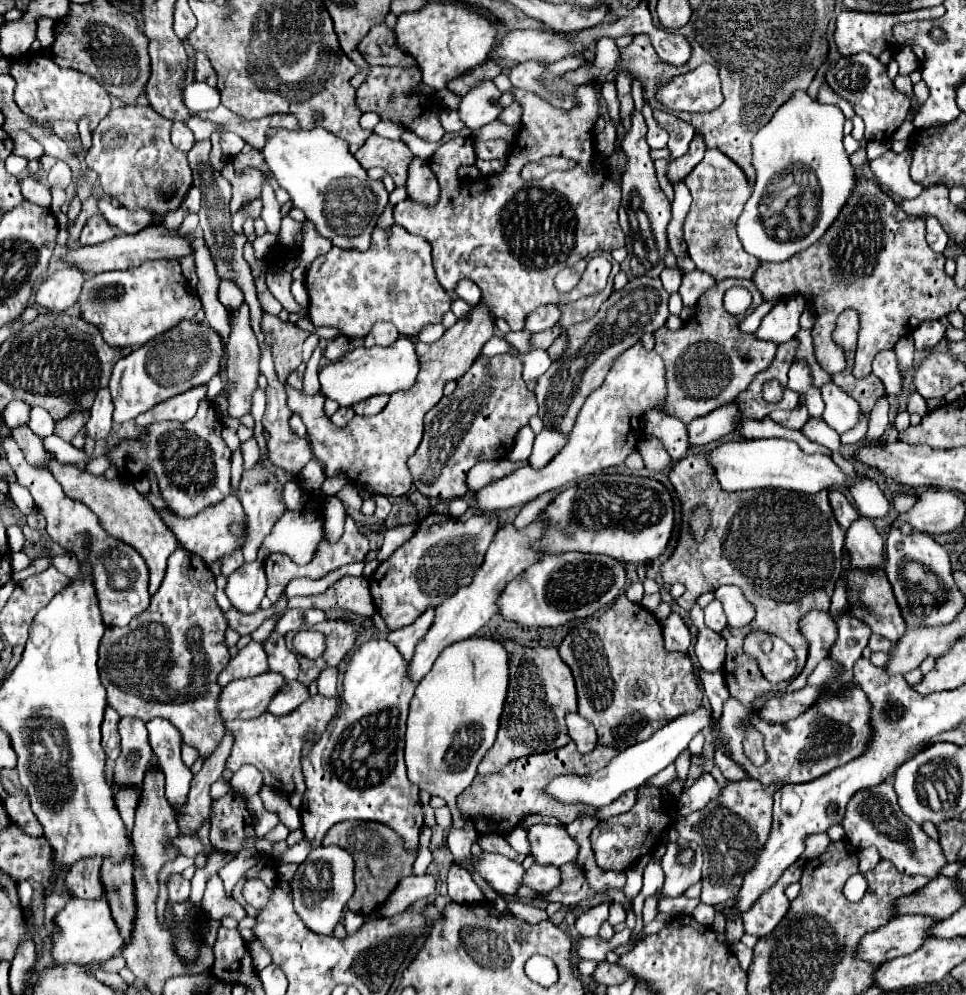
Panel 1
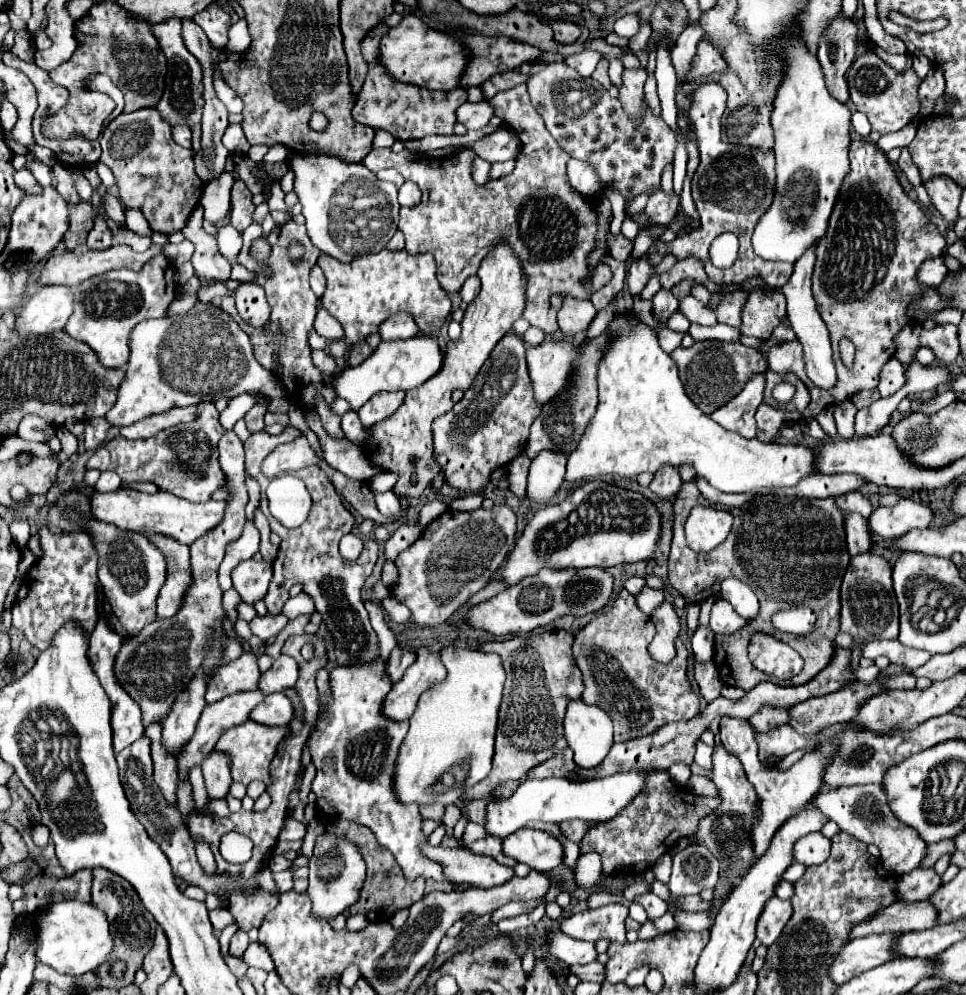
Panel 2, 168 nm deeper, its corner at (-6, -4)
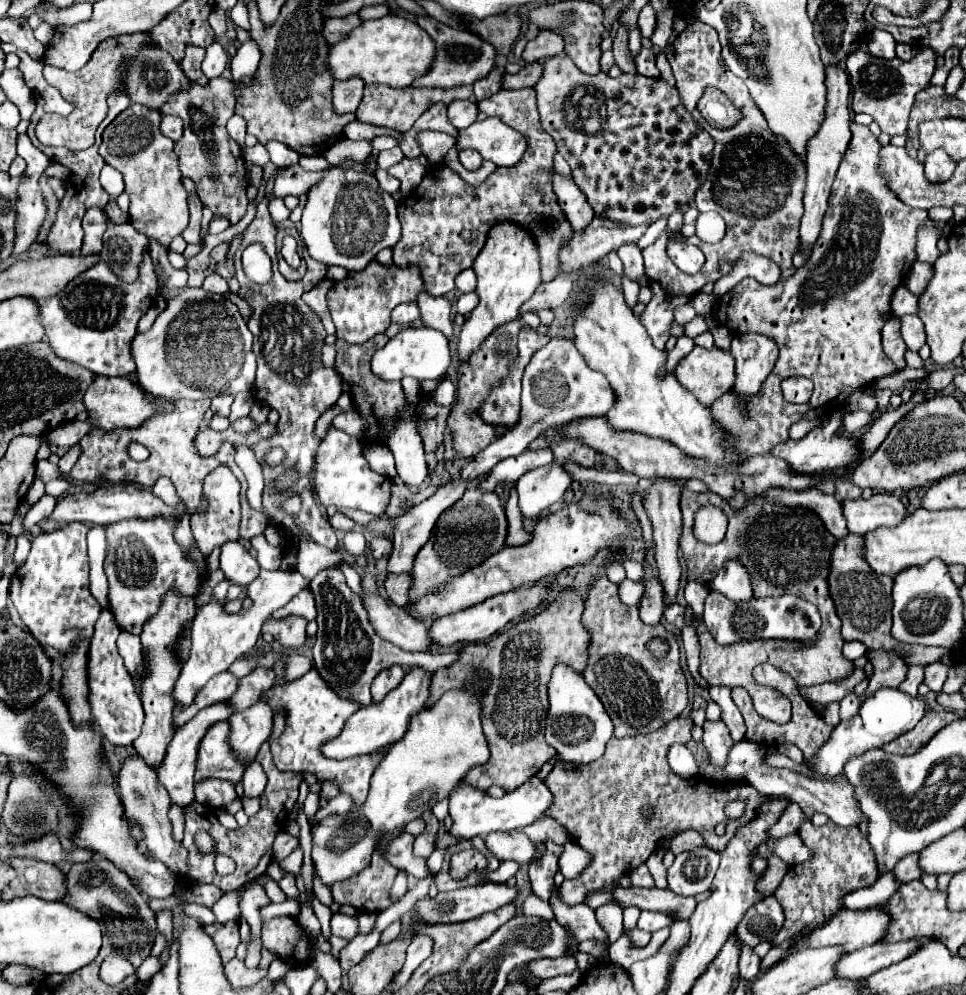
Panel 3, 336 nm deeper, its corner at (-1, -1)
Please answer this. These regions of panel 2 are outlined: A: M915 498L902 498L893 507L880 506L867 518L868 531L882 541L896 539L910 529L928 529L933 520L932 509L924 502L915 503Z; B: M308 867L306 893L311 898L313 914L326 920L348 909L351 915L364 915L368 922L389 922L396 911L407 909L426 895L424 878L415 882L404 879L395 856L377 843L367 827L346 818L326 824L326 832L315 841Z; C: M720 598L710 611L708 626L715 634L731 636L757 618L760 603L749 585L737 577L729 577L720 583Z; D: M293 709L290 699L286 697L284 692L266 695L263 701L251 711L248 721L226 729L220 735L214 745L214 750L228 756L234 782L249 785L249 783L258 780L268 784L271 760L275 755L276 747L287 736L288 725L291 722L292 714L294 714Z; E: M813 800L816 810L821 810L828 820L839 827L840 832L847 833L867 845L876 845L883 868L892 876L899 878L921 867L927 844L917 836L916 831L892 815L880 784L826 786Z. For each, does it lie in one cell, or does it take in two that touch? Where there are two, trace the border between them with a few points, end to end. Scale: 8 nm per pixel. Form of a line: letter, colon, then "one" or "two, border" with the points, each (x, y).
A: one
B: two, border (326, 832), (351, 839), (358, 846), (365, 863), (365, 878), (358, 897), (347, 908)
C: two, border (720, 598), (726, 600), (737, 613), (748, 621)
D: two, border (249, 720), (268, 726), (287, 726)
E: one

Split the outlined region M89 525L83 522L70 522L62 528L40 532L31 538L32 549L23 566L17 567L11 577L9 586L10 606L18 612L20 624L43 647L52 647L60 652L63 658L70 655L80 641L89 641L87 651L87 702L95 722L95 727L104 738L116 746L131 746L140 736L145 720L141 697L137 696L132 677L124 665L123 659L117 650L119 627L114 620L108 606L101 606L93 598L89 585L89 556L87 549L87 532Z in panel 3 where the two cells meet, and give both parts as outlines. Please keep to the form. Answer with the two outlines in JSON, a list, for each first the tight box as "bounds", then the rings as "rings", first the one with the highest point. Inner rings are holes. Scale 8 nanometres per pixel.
[{"bounds":[9,522,101,658],"rings":[[[70,522],[62,528],[33,536],[28,559],[17,567],[9,586],[10,606],[18,612],[20,624],[41,646],[55,648],[63,658],[76,649],[77,643],[91,639],[101,611],[101,605],[88,589],[89,527],[83,522]]]},{"bounds":[87,606,145,746],"rings":[[[101,606],[99,617],[89,639],[87,651],[87,702],[95,727],[104,738],[116,746],[131,746],[140,736],[145,720],[141,697],[137,696],[132,677],[117,650],[119,627],[108,606]]]}]

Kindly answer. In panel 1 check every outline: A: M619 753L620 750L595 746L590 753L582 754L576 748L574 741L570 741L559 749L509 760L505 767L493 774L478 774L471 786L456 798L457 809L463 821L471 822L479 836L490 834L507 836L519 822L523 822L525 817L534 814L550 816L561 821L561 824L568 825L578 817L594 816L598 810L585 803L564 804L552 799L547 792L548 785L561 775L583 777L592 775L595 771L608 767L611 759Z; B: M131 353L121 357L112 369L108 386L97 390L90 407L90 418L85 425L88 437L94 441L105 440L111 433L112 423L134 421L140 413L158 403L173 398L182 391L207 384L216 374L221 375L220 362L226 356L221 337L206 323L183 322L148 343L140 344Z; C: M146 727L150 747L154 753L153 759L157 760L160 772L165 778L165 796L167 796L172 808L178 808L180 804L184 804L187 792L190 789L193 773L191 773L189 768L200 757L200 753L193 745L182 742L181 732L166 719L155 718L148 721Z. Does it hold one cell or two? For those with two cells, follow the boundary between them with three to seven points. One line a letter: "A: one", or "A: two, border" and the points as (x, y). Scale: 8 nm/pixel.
A: one
B: two, border (107, 386), (113, 405), (112, 422)
C: two, border (182, 742), (180, 745), (180, 756), (189, 767)

